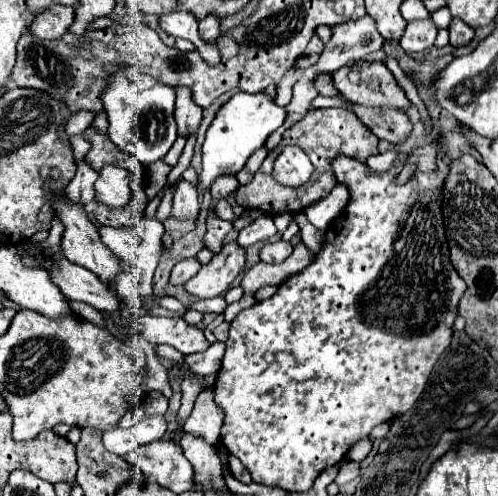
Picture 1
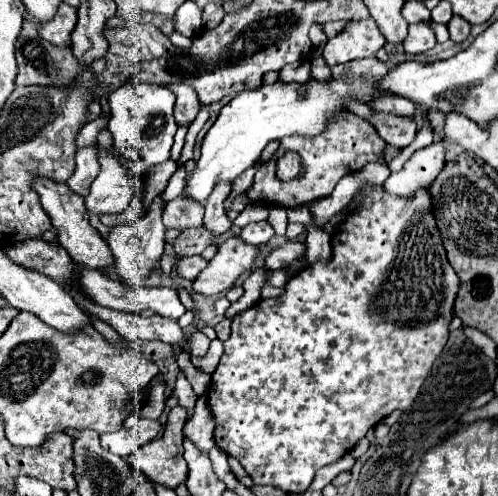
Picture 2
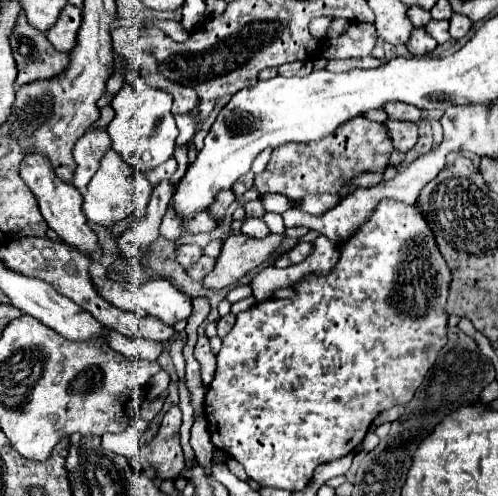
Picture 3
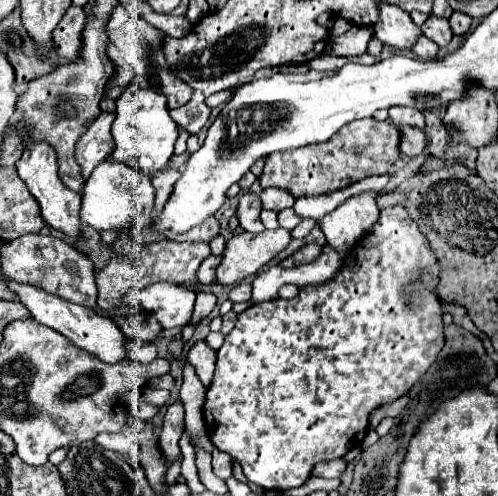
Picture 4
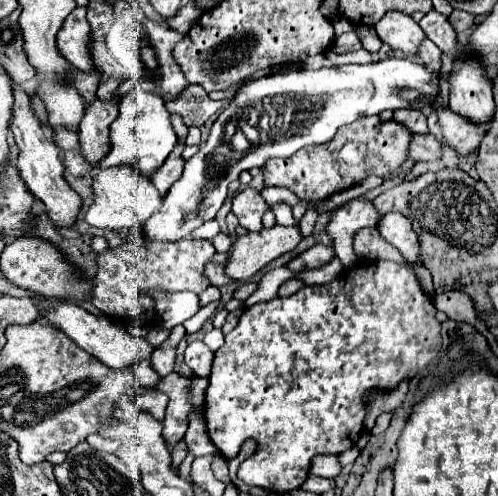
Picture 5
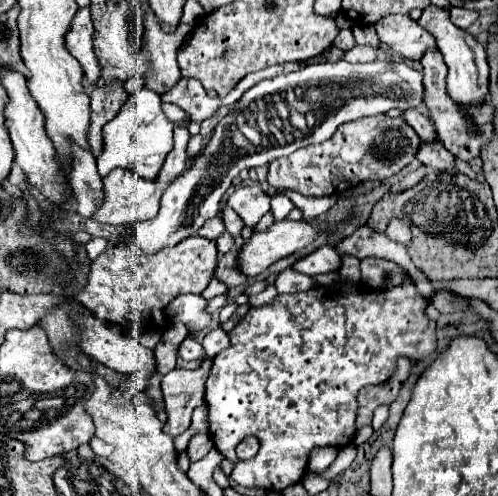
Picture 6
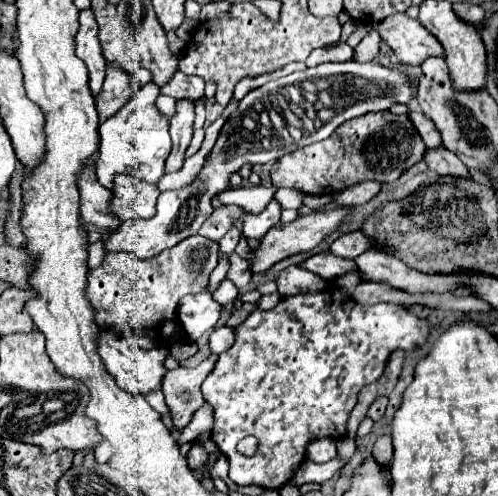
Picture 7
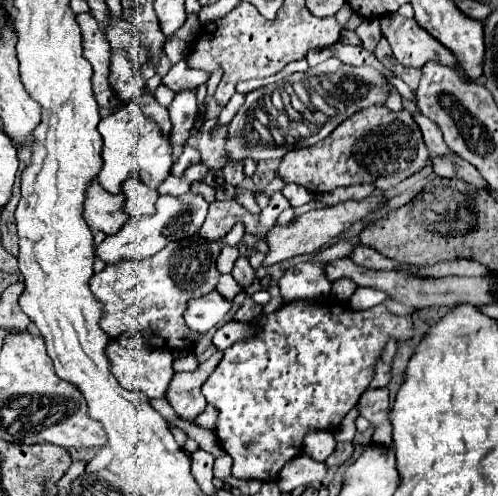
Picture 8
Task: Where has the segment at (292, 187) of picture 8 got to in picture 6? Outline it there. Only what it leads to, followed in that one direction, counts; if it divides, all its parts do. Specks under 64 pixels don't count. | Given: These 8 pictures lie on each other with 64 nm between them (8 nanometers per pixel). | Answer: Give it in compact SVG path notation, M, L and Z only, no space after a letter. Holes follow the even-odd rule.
M274 196L270 212L274 214L276 220L286 220L286 216L293 208L295 208L295 205L286 196Z

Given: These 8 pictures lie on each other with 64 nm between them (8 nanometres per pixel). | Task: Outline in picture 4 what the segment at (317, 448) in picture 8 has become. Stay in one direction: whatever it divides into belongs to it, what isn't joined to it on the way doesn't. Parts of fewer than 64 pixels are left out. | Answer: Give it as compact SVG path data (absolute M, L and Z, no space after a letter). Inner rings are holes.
M344 458L320 462L320 464L316 464L316 468L314 468L314 476L320 476L320 478L338 478L338 476L342 476L342 472L346 470L346 466L348 466L348 462L346 462Z

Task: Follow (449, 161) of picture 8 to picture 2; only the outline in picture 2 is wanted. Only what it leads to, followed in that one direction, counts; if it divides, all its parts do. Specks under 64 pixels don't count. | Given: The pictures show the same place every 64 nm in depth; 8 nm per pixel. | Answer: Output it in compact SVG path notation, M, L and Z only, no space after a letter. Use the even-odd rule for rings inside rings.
M376 112L368 118L378 136L396 148L406 148L416 136L416 124L408 116L396 116L386 112Z

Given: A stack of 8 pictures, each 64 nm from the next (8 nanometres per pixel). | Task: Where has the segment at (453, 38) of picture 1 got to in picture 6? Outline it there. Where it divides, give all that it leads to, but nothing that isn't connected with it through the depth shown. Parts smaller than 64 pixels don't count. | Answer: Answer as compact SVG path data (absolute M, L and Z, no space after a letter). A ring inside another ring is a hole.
M450 8L450 20L458 26L458 28L468 28L470 24L474 24L478 18L478 12L468 12L466 8Z

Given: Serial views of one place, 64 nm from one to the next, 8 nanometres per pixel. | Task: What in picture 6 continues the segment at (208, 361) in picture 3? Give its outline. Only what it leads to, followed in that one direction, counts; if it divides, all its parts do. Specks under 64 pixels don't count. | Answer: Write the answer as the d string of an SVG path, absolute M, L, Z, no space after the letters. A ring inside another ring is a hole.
M190 337L185 338L180 344L178 355L188 362L192 362L192 360L196 360L196 362L204 362L204 360L208 358L206 352L204 352L204 348L202 348L202 344Z

